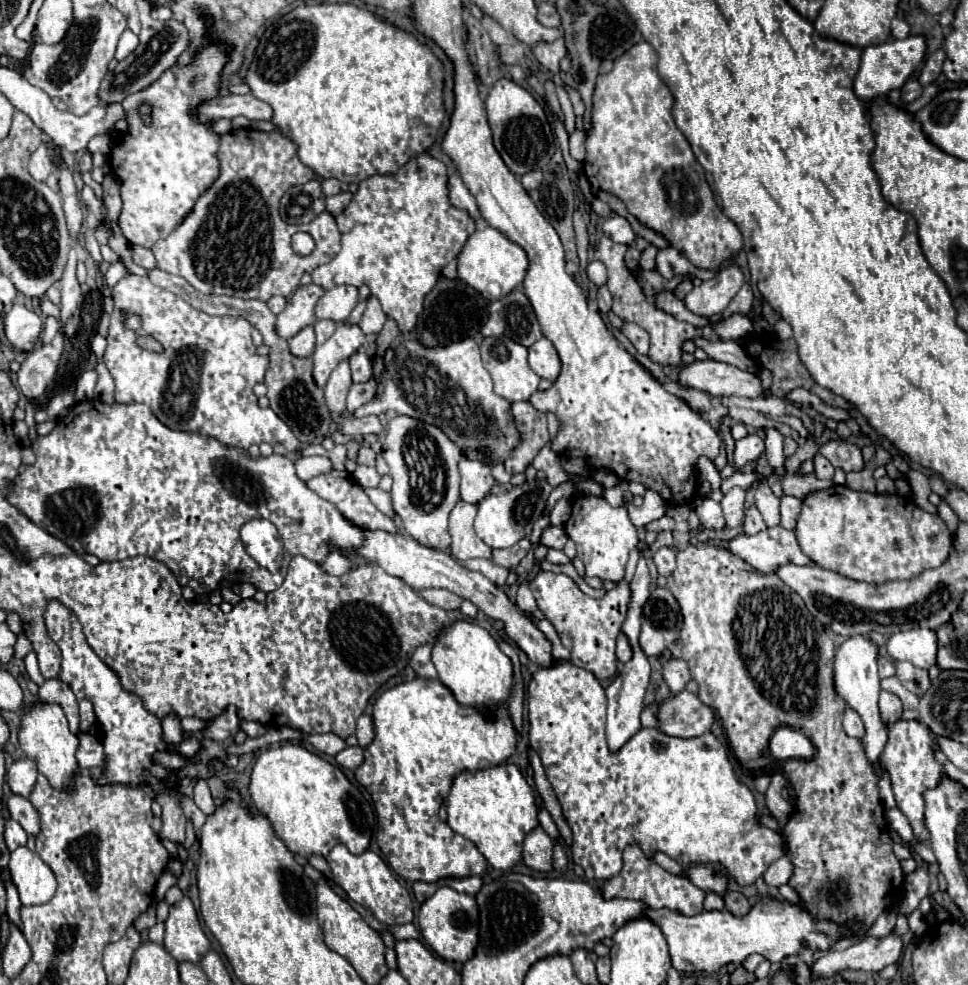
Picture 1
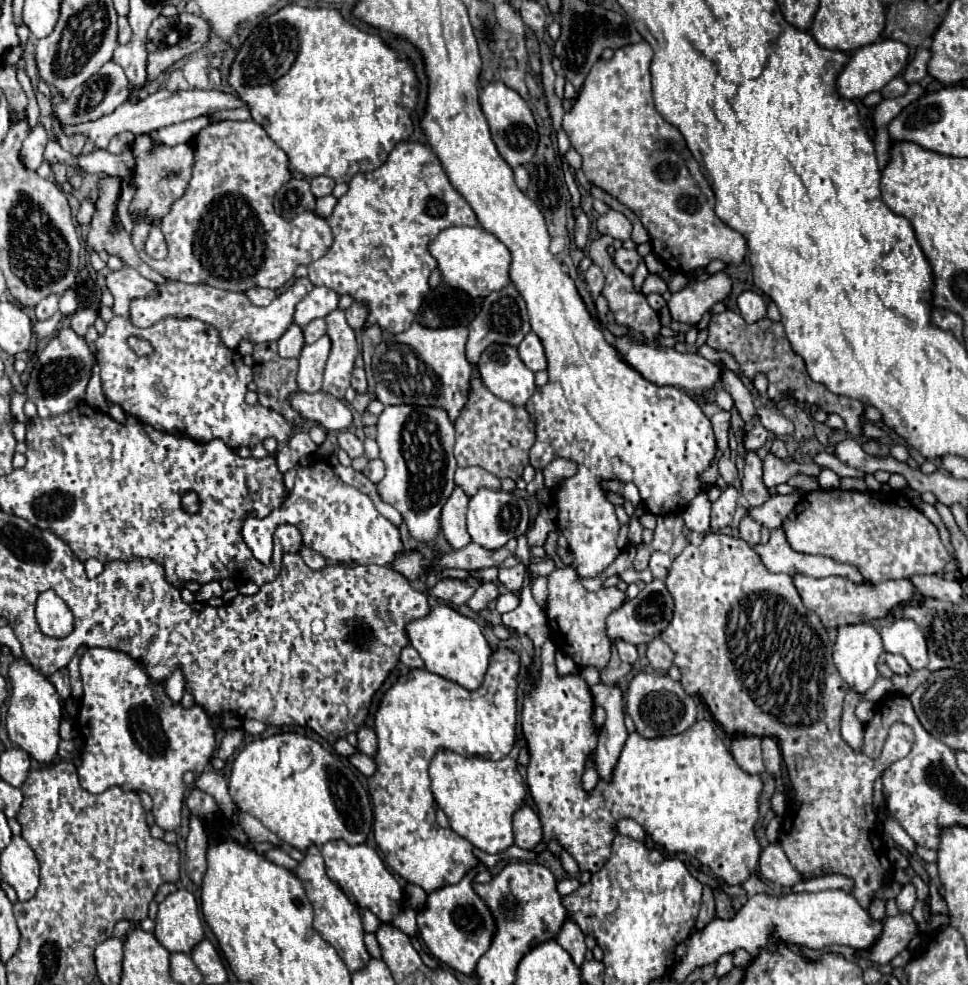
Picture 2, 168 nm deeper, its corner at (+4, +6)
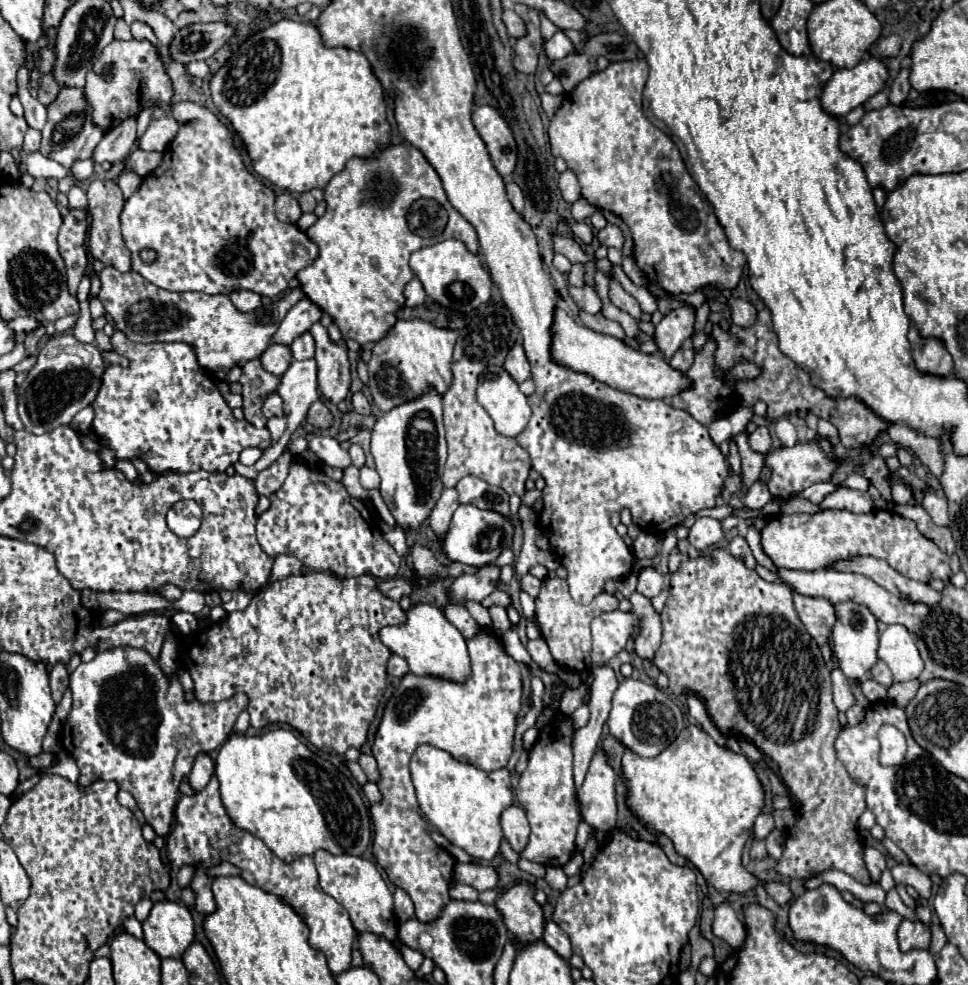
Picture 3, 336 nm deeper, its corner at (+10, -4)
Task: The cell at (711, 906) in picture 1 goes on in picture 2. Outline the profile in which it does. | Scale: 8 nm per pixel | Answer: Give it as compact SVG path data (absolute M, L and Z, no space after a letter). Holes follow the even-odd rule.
M706 885L704 895L702 895L702 907L700 907L696 929L702 929L712 917L714 917L714 897L712 897L712 889Z

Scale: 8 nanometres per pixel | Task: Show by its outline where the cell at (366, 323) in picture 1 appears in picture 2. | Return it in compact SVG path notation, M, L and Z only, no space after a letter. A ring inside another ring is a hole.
M354 301L348 309L346 309L346 321L352 329L362 329L368 317L368 305L366 301Z

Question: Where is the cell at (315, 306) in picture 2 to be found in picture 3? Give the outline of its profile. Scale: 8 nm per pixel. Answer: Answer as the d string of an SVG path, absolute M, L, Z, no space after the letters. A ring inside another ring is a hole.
M300 299L284 317L280 323L278 331L272 335L272 343L282 343L290 345L296 337L306 333L318 319L322 317L322 311L310 301L310 299Z

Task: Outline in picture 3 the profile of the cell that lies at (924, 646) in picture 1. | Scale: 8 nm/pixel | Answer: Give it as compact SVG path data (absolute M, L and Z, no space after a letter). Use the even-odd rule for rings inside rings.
M888 625L880 635L878 657L890 667L894 683L916 679L924 669L918 647L904 625Z

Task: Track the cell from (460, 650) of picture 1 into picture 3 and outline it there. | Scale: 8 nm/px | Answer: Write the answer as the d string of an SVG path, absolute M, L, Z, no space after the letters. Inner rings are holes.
M418 603L410 607L402 625L382 627L378 635L392 653L408 661L408 667L414 675L436 675L450 681L466 681L470 675L470 657L462 633L434 605Z

